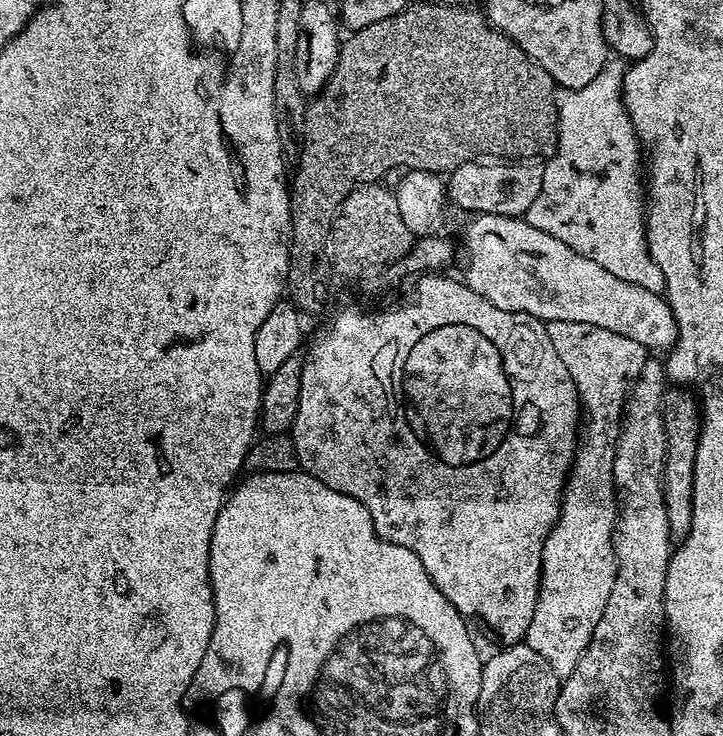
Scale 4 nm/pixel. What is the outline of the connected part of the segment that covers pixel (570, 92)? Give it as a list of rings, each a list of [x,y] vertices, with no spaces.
[[[609,62],[605,64],[604,69],[598,74],[598,78],[594,78],[594,82],[590,82],[587,86],[581,88],[563,89],[556,97],[556,146],[554,151],[547,157],[546,163],[542,168],[542,186],[538,190],[538,198],[534,198],[534,202],[530,202],[530,210],[525,213],[524,218],[534,228],[543,230],[550,236],[562,240],[564,244],[570,246],[572,250],[590,258],[593,262],[597,262],[599,266],[603,266],[606,271],[610,272],[628,283],[639,285],[644,289],[661,293],[664,288],[664,279],[661,270],[658,269],[656,263],[653,262],[652,255],[648,250],[647,221],[646,221],[646,180],[642,175],[642,145],[638,137],[636,137],[636,128],[632,125],[632,119],[628,116],[628,111],[624,105],[624,74],[626,71],[623,63],[615,64]]]

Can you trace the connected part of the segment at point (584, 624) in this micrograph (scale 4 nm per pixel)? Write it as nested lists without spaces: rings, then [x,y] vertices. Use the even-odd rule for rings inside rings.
[[[550,321],[546,327],[550,342],[554,342],[554,350],[558,350],[558,358],[562,358],[562,362],[566,362],[566,370],[570,370],[581,405],[586,407],[582,416],[582,439],[564,486],[560,516],[542,550],[540,593],[534,606],[534,618],[530,618],[526,642],[542,654],[542,658],[546,658],[556,673],[565,677],[578,666],[584,647],[594,634],[594,626],[598,626],[598,618],[602,618],[610,590],[614,590],[618,493],[612,467],[616,439],[620,437],[625,421],[624,406],[632,386],[650,356],[633,339],[598,326]],[[588,404],[597,404],[600,408],[588,407]]]

